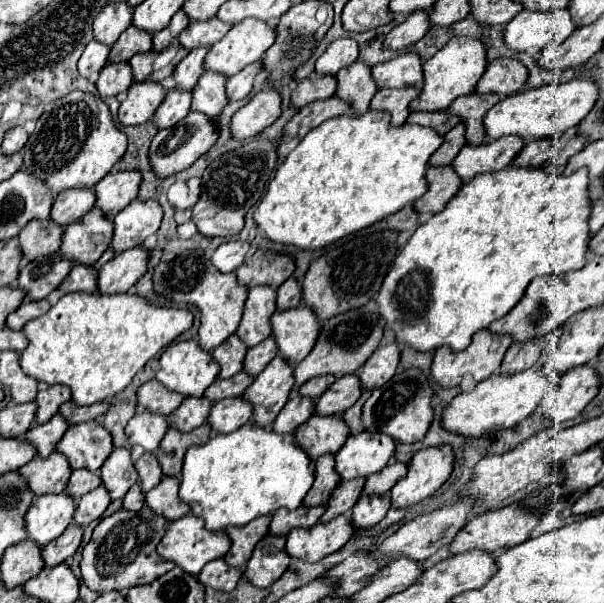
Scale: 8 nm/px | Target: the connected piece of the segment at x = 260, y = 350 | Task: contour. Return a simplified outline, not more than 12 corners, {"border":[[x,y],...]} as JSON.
{"border":[[275,338],[249,348],[243,370],[257,376],[275,356]]}

